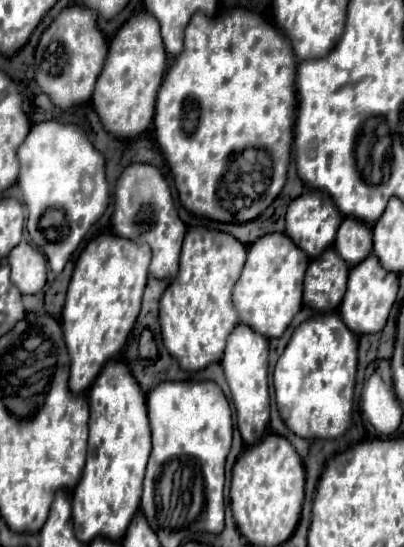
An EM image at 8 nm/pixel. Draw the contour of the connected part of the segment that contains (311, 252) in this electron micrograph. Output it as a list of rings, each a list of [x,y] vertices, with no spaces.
[[[308,189],[306,193],[302,193],[298,199],[294,199],[288,207],[286,213],[286,235],[312,259],[316,259],[322,251],[326,251],[326,247],[330,247],[334,243],[334,235],[338,231],[342,223],[342,215],[340,211],[334,207],[332,199],[328,195],[324,195],[322,191],[314,191]]]

